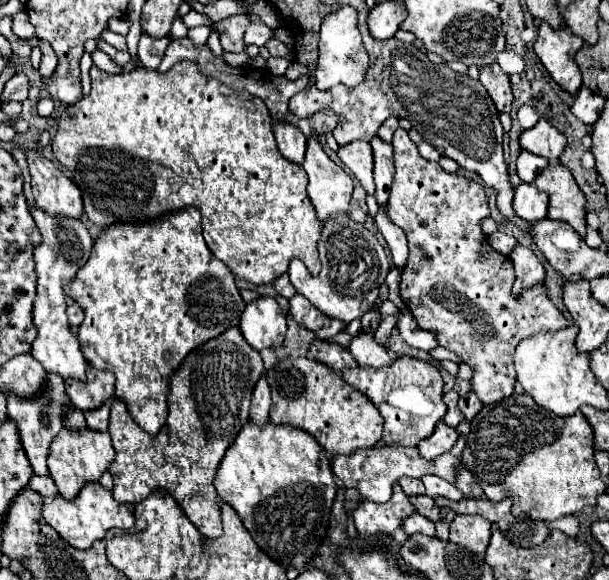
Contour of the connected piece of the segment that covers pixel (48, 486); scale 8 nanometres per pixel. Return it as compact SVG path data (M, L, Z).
M32 476L28 486L32 490L36 490L38 494L42 494L42 496L54 496L54 494L58 494L58 488L56 488L56 484L54 484L54 480L50 476Z

